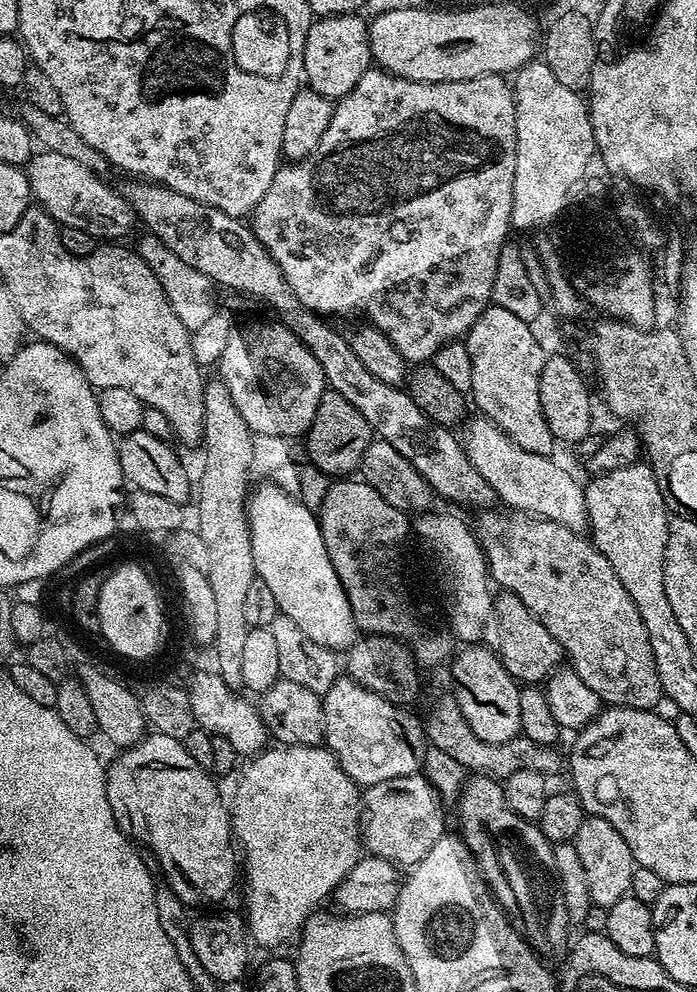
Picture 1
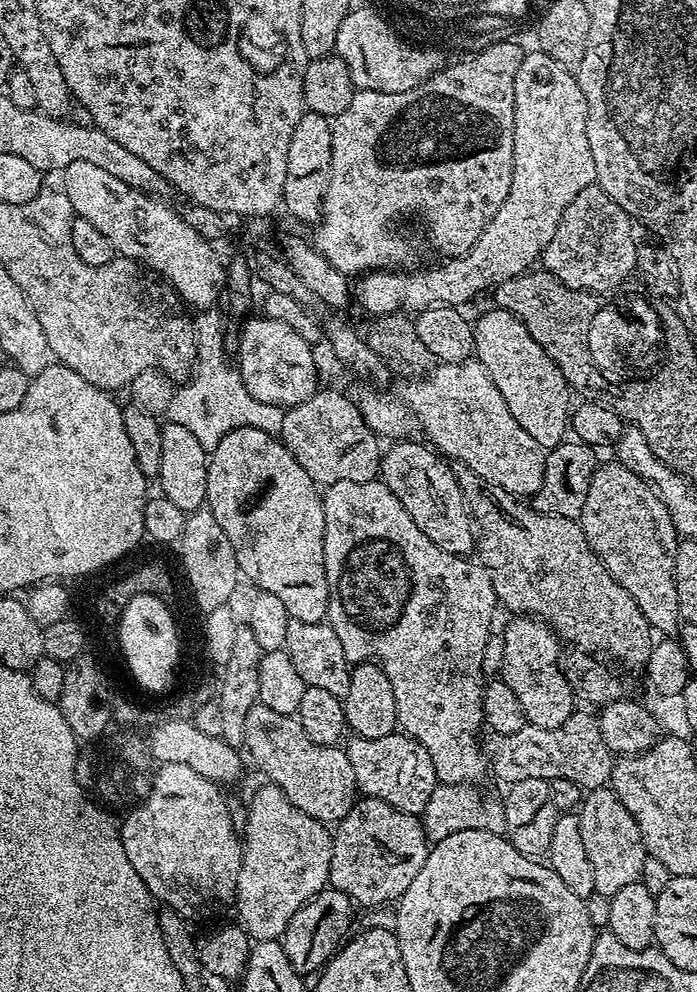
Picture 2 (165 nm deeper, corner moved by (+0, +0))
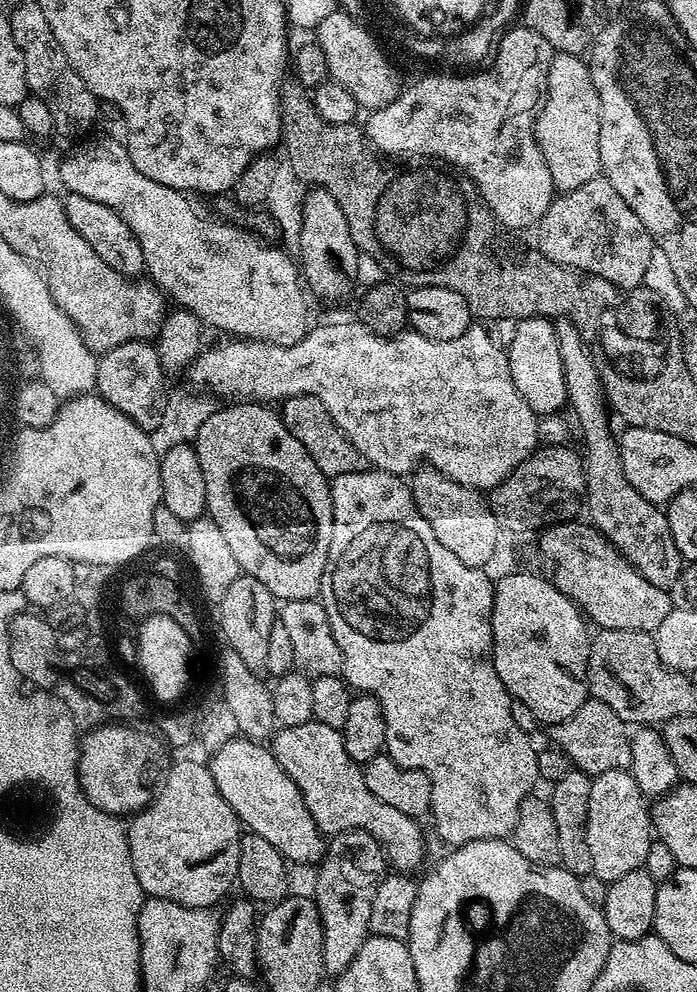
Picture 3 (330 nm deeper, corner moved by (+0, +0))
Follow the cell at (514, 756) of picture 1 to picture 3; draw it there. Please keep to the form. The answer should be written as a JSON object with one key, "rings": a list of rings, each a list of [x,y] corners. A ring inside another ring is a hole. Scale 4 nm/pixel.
{"rings":[[[585,700],[584,705],[573,716],[566,718],[560,724],[551,725],[551,743],[560,748],[572,760],[573,769],[585,772],[587,776],[597,776],[606,770],[632,767],[632,755],[630,754],[630,728],[624,723],[624,719],[606,702]]]}

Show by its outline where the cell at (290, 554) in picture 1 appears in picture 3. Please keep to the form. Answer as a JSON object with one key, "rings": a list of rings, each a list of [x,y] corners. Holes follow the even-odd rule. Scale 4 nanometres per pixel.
{"rings":[[[232,402],[229,408],[217,407],[215,412],[202,422],[194,441],[194,447],[198,454],[198,466],[202,466],[202,478],[206,478],[206,516],[213,520],[222,530],[226,542],[230,545],[230,550],[234,553],[234,558],[238,558],[238,566],[241,573],[246,576],[258,578],[266,590],[276,597],[277,601],[286,600],[310,600],[319,597],[320,583],[326,570],[326,558],[330,550],[330,534],[334,534],[334,510],[332,509],[332,486],[329,477],[318,470],[318,462],[306,454],[306,446],[286,430],[283,415],[279,411],[271,412],[269,405],[264,402]]]}

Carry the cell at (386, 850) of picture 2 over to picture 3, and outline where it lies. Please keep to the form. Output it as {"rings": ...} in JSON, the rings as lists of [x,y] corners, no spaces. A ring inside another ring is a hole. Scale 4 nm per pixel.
{"rings":[[[340,832],[327,841],[326,851],[318,864],[319,868],[320,873],[316,876],[314,899],[322,922],[324,971],[328,974],[339,974],[348,969],[350,962],[354,962],[358,950],[370,935],[371,903],[374,900],[379,884],[385,879],[390,865],[385,857],[383,848],[370,834],[365,832]]]}

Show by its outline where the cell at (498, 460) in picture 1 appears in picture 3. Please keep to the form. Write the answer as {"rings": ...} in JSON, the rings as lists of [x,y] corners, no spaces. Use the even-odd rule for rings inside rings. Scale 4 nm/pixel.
{"rings":[[[353,322],[353,324],[320,324],[317,328],[316,325],[309,327],[307,334],[294,346],[278,346],[277,344],[267,344],[261,340],[228,338],[225,339],[225,344],[220,344],[217,348],[210,349],[209,352],[208,349],[201,351],[200,355],[187,365],[186,376],[188,372],[189,382],[196,387],[193,389],[204,394],[215,394],[217,397],[247,398],[252,402],[273,402],[272,400],[283,402],[292,396],[313,396],[318,398],[318,402],[322,402],[322,406],[326,406],[330,418],[334,418],[334,422],[346,434],[348,441],[367,458],[373,469],[396,474],[401,471],[399,469],[400,460],[402,463],[408,464],[411,460],[424,459],[420,461],[427,462],[442,474],[446,474],[452,480],[457,480],[462,486],[477,490],[490,490],[501,484],[525,458],[537,451],[538,416],[522,398],[522,394],[518,394],[518,386],[514,386],[510,376],[507,351],[501,345],[499,348],[495,338],[484,328],[487,327],[470,327],[466,330],[466,334],[462,334],[462,338],[431,340],[411,330],[405,330],[399,336],[379,336],[371,332],[369,328],[365,328],[363,324]]]}

